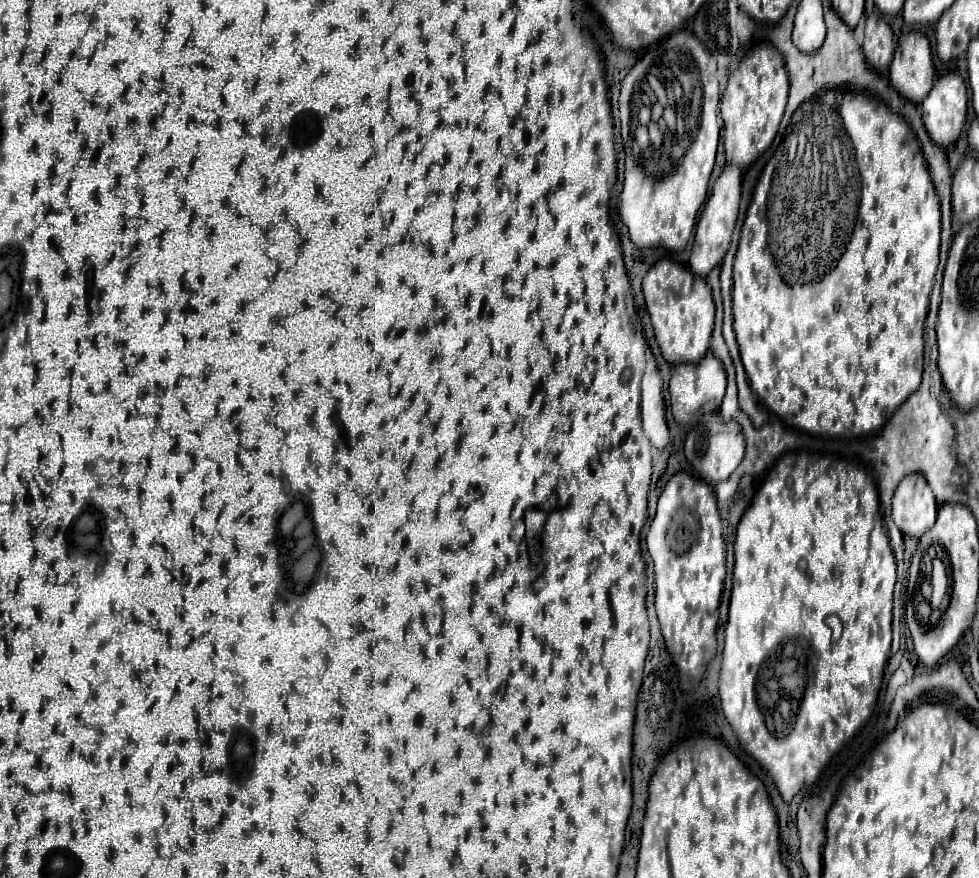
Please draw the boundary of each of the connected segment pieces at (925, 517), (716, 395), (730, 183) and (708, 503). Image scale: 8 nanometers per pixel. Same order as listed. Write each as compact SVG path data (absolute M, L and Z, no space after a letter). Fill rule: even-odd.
M908 474L896 488L892 518L902 534L920 538L936 522L936 498L922 474Z
M708 352L704 356L704 362L698 362L698 366L692 366L690 362L676 364L672 368L672 378L670 378L670 406L676 422L690 424L690 422L696 422L696 418L704 410L720 408L724 390L726 390L726 370L712 352Z
M726 164L722 174L716 178L710 196L704 202L702 214L696 224L694 232L694 244L690 254L690 270L698 276L706 276L714 266L718 266L728 250L730 234L738 216L738 204L740 204L740 182L742 182L742 170L736 164Z
M676 472L658 498L658 510L650 532L646 536L648 552L654 560L654 584L656 584L656 612L672 660L678 666L682 690L696 688L706 664L716 652L716 626L718 626L718 604L722 594L722 580L726 576L726 546L722 538L722 518L714 488L702 478L694 478L686 472Z

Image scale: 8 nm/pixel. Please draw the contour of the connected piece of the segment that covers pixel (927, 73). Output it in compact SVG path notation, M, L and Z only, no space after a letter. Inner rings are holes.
M922 32L900 36L890 66L890 82L902 98L916 104L930 92L934 84L934 64L930 42Z

